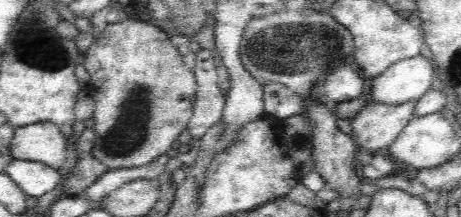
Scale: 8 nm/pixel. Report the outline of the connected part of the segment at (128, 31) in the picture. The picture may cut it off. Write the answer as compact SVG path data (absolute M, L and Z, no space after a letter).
M127 17L118 21L118 23L109 23L105 26L104 30L100 32L100 35L96 38L96 41L82 53L83 64L90 75L90 89L94 87L94 93L92 93L92 99L94 100L94 128L95 142L94 147L91 149L91 154L108 166L108 169L118 168L132 168L146 165L153 159L156 159L159 155L165 154L168 150L177 146L178 136L188 128L189 121L193 112L197 81L195 73L192 72L181 59L181 55L178 54L176 48L172 47L172 43L168 39L168 33L161 27L158 27L156 23L148 23L139 18Z

